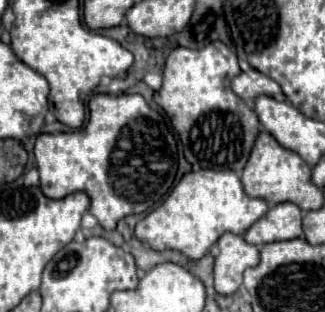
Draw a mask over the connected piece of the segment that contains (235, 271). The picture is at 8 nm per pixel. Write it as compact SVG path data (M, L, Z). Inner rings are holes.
M224 233L218 239L218 249L220 253L214 259L214 289L220 295L230 295L242 285L244 269L256 267L260 251L234 233Z

